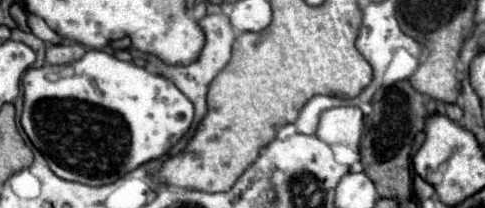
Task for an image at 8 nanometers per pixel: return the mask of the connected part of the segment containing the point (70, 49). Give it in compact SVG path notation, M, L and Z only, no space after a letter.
M80 43L70 45L48 45L46 49L46 63L48 65L62 65L80 59L86 53L86 47Z

